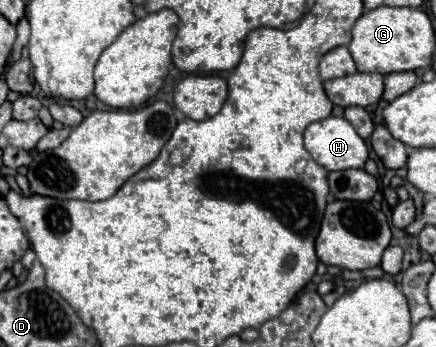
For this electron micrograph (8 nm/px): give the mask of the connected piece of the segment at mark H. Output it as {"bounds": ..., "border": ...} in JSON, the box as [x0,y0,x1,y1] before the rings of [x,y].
{"bounds":[304,116,368,170],"border":[[[328,116],[312,122],[304,132],[304,146],[326,170],[364,168],[368,146],[346,118]]]}

